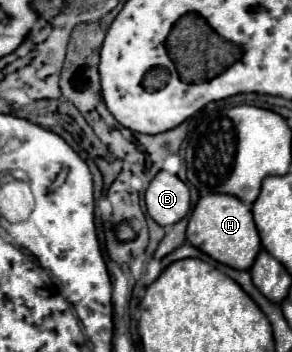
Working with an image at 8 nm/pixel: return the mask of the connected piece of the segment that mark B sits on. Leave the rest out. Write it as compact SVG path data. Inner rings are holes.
M159 172L145 192L147 212L159 226L171 226L187 216L191 208L189 188L173 174Z

